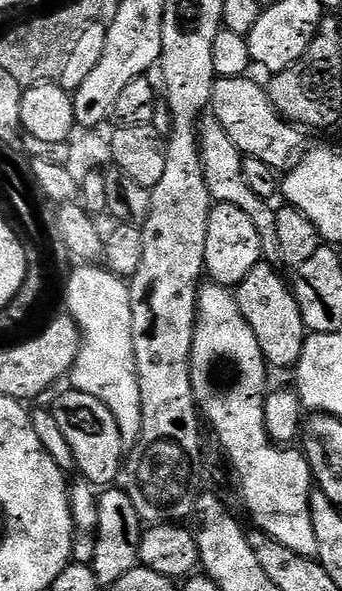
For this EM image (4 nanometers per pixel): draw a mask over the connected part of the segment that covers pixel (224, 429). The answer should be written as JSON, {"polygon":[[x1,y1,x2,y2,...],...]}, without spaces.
{"polygon":[[201,285,196,331,190,356,192,394,196,397,196,409,200,411,203,421,207,425,209,422,216,429,216,438,220,441,233,472,236,473,236,482,240,485,240,502,252,517,251,525,278,540,278,544,286,544,290,552,298,552,298,556,316,558,318,536,314,536,314,520,310,508,314,489,312,469,299,449,277,446,266,432,264,385,268,382,268,373,270,367,264,360,262,348,258,348,258,336,254,336,250,324,246,324,240,314,235,293,226,286]]}

